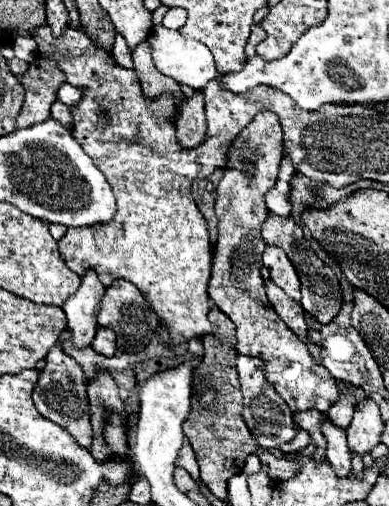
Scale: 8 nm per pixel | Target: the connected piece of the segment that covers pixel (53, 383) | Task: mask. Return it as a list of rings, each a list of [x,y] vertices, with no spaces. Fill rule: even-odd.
[[[60,343],[54,345],[50,349],[50,353],[46,355],[46,365],[40,371],[32,399],[34,399],[34,405],[42,417],[60,425],[78,441],[78,445],[90,449],[90,445],[92,445],[92,423],[90,423],[90,407],[88,407],[84,373],[80,373],[80,365],[76,365],[76,361],[72,361],[72,357],[68,357],[62,351]]]

